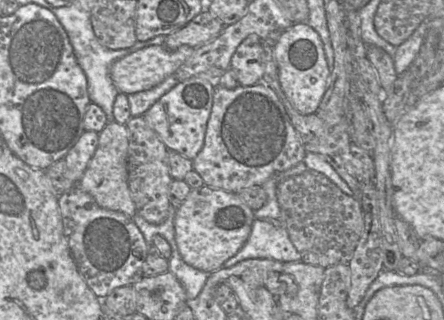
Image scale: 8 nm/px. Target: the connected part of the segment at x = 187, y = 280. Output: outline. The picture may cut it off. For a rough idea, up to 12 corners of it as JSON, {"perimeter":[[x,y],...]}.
{"perimeter":[[177,243],[171,246],[169,272],[194,301],[209,274],[185,263]]}

